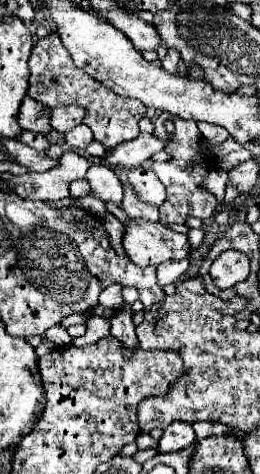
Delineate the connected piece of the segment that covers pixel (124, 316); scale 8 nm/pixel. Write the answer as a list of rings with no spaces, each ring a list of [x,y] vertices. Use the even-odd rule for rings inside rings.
[[[124,303],[122,309],[118,309],[118,313],[114,313],[110,323],[112,323],[110,333],[122,341],[126,355],[130,355],[138,345],[138,339],[134,333],[134,323],[132,323],[132,307],[128,303]]]

